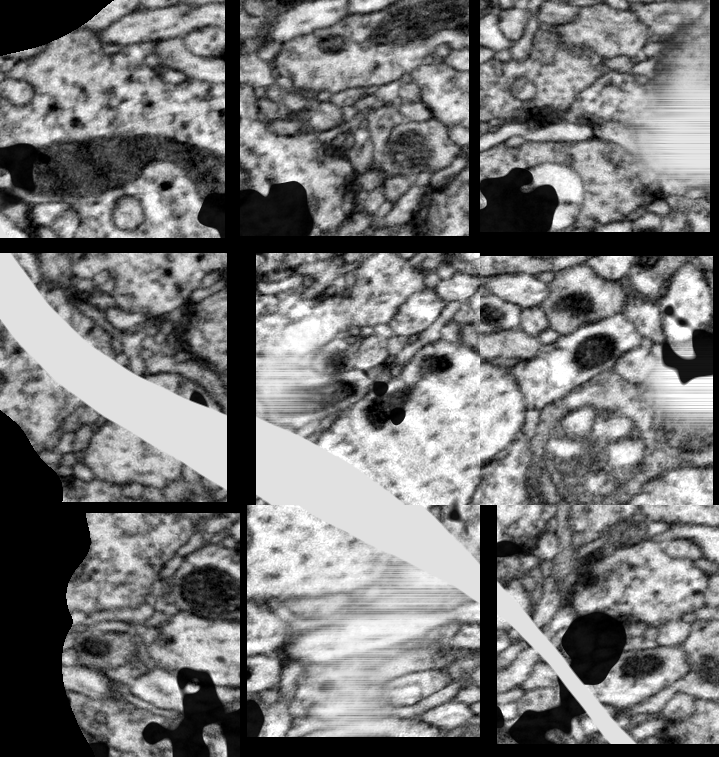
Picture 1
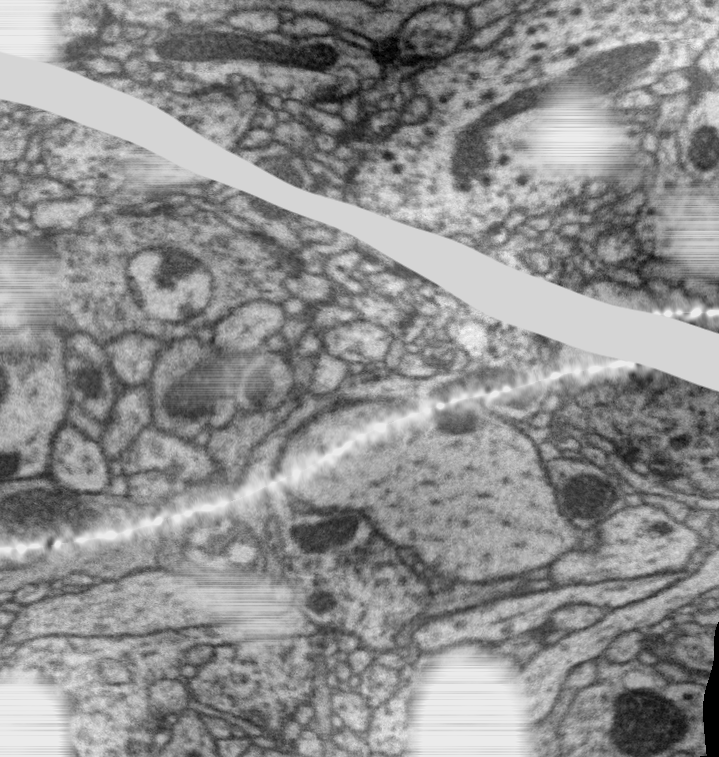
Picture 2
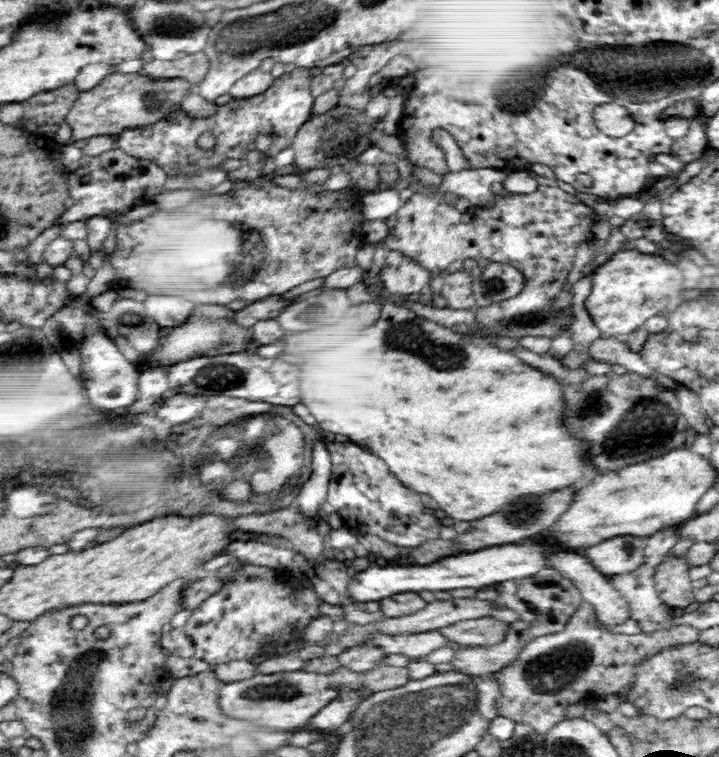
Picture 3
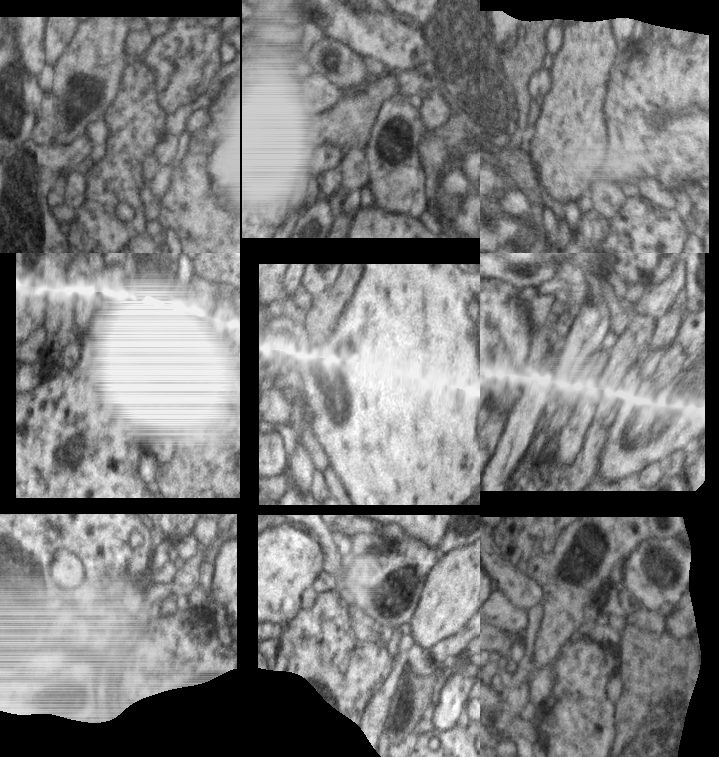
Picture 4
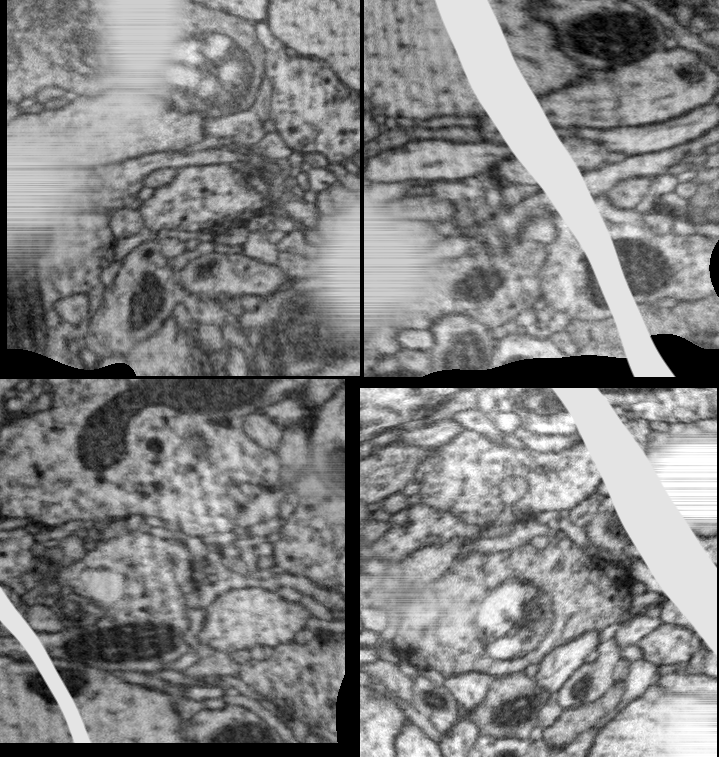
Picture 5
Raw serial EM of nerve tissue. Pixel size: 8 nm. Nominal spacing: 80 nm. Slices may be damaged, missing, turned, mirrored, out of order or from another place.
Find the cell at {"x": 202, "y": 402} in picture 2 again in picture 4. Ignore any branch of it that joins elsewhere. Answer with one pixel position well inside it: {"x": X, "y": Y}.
{"x": 348, "y": 126}

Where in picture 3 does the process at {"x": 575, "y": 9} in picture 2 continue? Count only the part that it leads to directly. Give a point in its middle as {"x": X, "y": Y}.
{"x": 523, "y": 93}

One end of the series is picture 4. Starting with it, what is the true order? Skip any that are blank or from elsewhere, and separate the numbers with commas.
4, 3, 1, 5, 2

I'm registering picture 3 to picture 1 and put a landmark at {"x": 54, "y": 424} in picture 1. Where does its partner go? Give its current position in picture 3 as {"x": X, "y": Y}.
{"x": 708, "y": 239}

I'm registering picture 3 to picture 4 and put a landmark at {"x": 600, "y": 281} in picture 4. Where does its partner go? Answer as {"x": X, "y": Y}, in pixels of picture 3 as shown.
{"x": 311, "y": 584}

